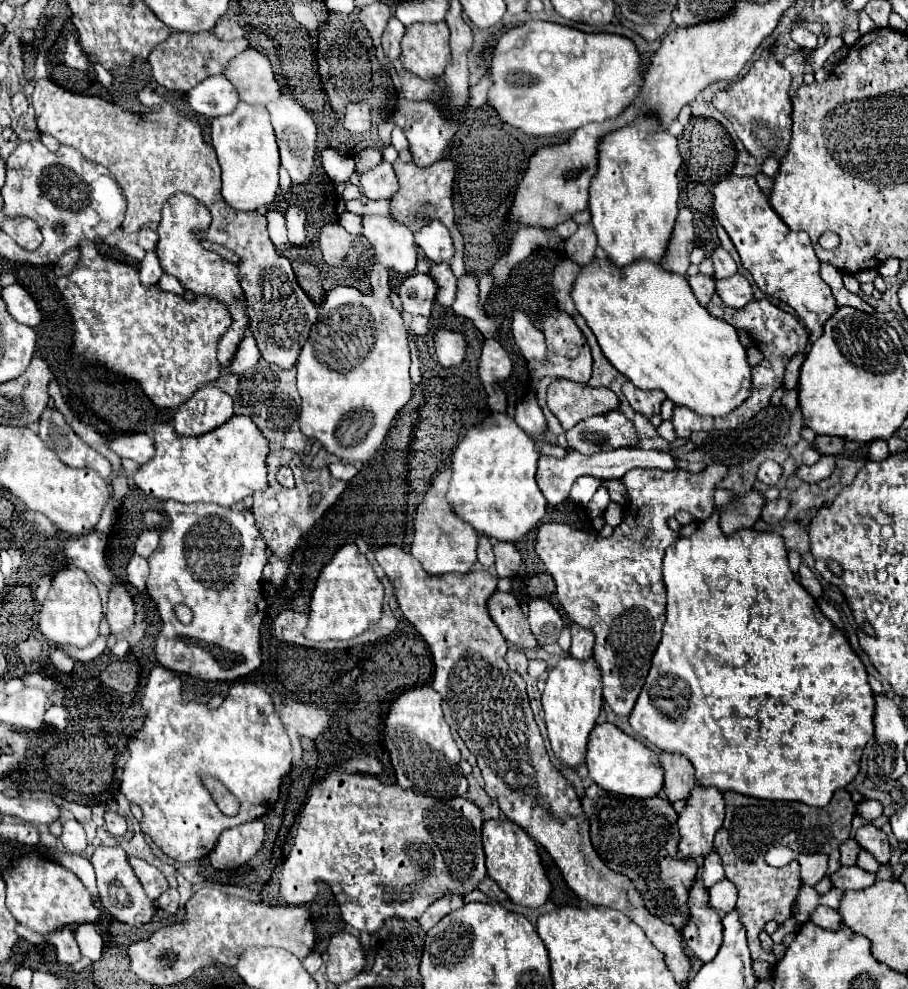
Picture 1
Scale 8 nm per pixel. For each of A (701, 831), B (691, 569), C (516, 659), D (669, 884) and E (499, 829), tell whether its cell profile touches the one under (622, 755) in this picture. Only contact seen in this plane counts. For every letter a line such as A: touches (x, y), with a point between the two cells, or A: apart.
A: apart
B: touches (646, 743)
C: apart
D: touches (621, 794)
E: apart

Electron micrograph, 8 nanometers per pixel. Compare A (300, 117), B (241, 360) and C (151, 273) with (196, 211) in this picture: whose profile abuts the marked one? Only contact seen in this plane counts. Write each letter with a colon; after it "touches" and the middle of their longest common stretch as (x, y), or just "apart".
A: apart
B: touches (237, 348)
C: touches (159, 260)

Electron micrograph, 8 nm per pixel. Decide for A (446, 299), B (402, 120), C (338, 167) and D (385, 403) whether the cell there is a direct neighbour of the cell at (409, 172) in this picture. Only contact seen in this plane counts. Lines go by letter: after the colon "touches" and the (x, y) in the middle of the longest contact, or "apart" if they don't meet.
A: touches (452, 271)
B: touches (422, 166)
C: apart
D: touches (403, 224)

